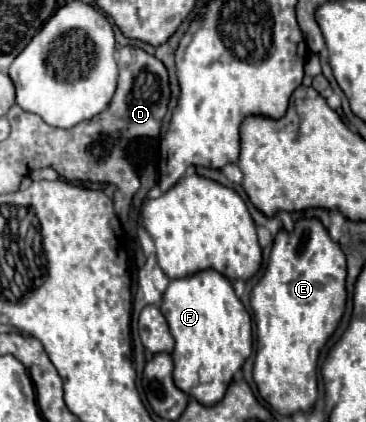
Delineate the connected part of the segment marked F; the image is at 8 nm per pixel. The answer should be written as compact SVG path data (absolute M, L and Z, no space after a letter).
M213 268L173 278L163 294L161 312L175 338L171 352L175 386L195 396L201 404L219 402L253 350L251 316L235 296L231 280Z

